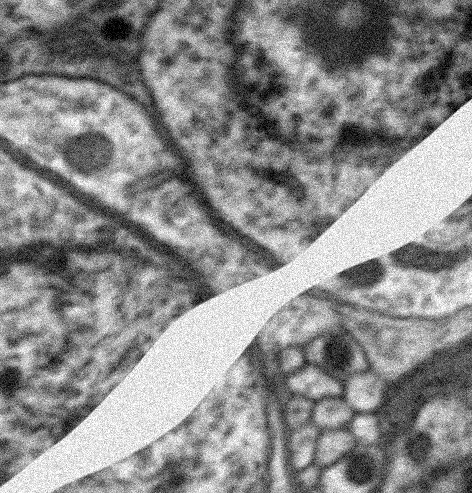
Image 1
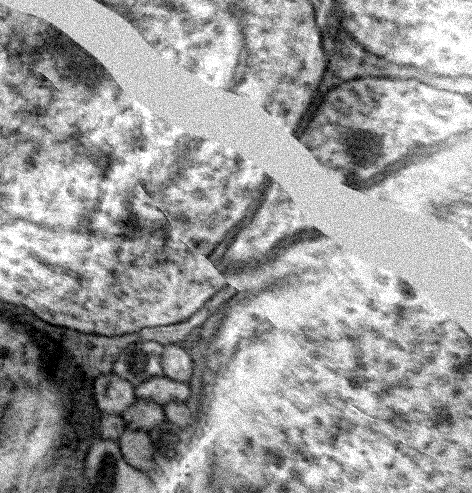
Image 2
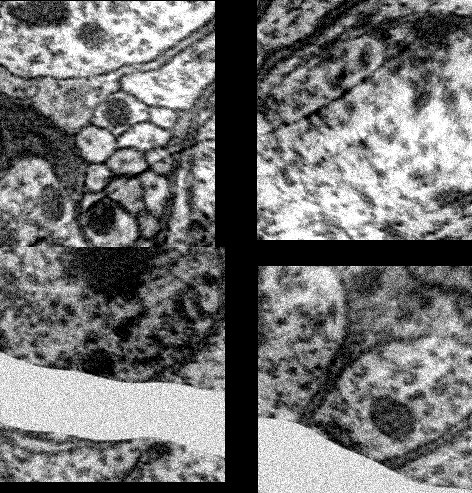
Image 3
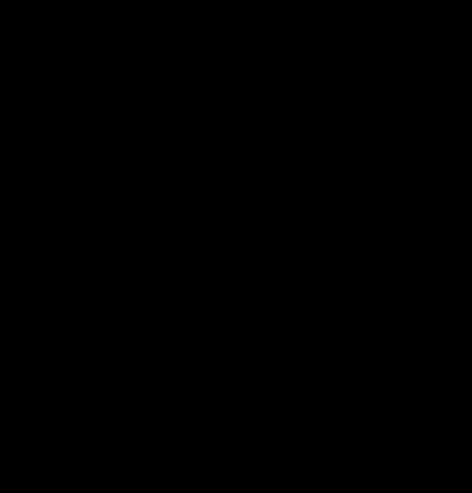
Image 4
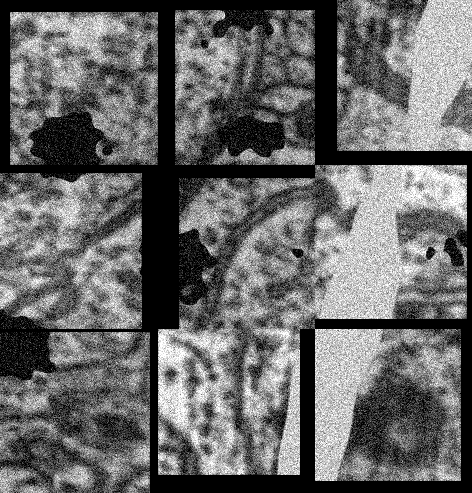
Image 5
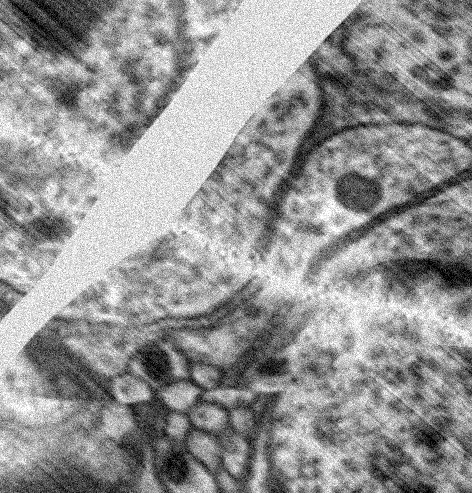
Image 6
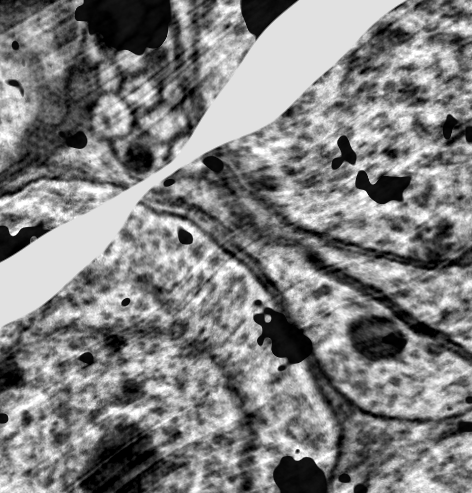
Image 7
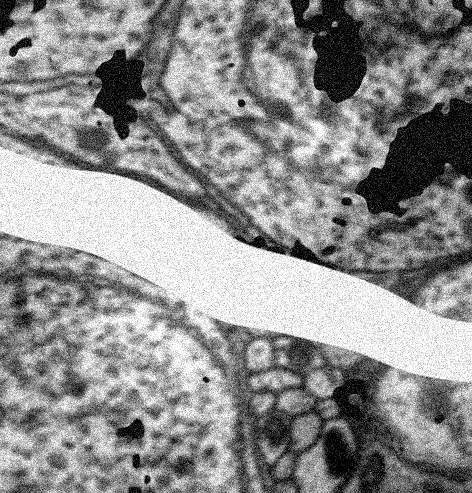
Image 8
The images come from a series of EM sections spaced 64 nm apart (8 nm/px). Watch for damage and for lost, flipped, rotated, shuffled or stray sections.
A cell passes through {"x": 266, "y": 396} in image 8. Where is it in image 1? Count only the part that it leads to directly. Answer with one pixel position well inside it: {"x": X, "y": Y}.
{"x": 297, "y": 412}

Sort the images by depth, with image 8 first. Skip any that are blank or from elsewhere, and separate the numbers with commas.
8, 2, 7, 6, 3, 1, 5

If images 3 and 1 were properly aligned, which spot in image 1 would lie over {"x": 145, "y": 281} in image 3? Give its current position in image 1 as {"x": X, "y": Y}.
{"x": 309, "y": 53}

